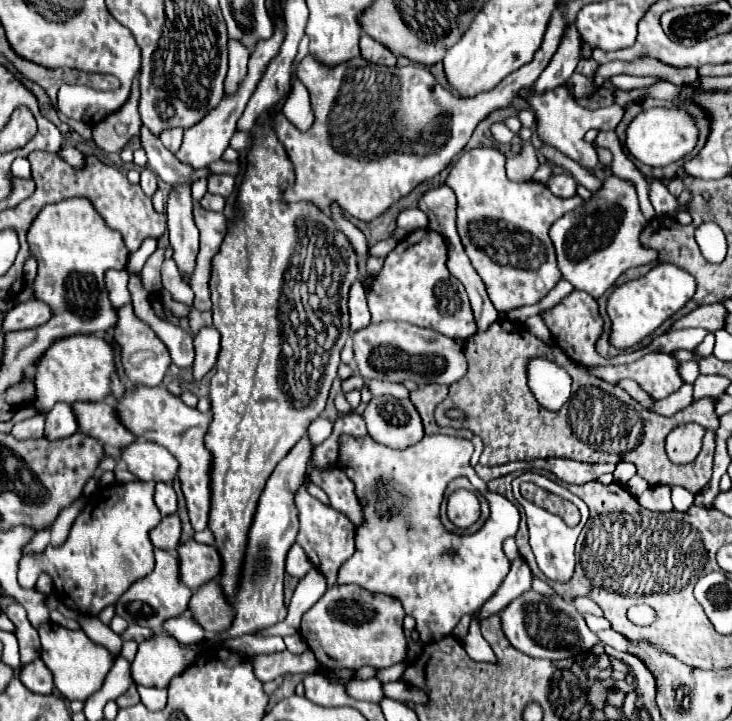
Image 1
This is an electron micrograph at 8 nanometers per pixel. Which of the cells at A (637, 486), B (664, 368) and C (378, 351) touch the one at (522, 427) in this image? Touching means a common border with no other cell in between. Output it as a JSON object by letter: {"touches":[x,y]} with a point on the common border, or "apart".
{"A":{"touches":[643,478]},"B":{"touches":[600,378]},"C":{"touches":[465,369]}}

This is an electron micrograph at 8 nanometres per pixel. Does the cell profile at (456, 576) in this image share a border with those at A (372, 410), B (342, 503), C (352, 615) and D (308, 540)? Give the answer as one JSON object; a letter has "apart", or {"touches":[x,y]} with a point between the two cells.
{"A":{"touches":[393,447]},"B":{"touches":[355,494]},"C":{"touches":[375,592]},"D":{"touches":[349,557]}}

